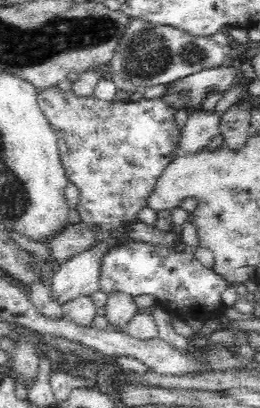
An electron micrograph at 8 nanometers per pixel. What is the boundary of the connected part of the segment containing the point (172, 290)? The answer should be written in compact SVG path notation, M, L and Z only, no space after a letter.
M131 240L118 243L101 264L99 290L108 294L122 291L133 297L151 295L173 317L196 317L208 320L226 309L221 295L228 288L222 277L198 262L195 255L164 249L152 243Z

